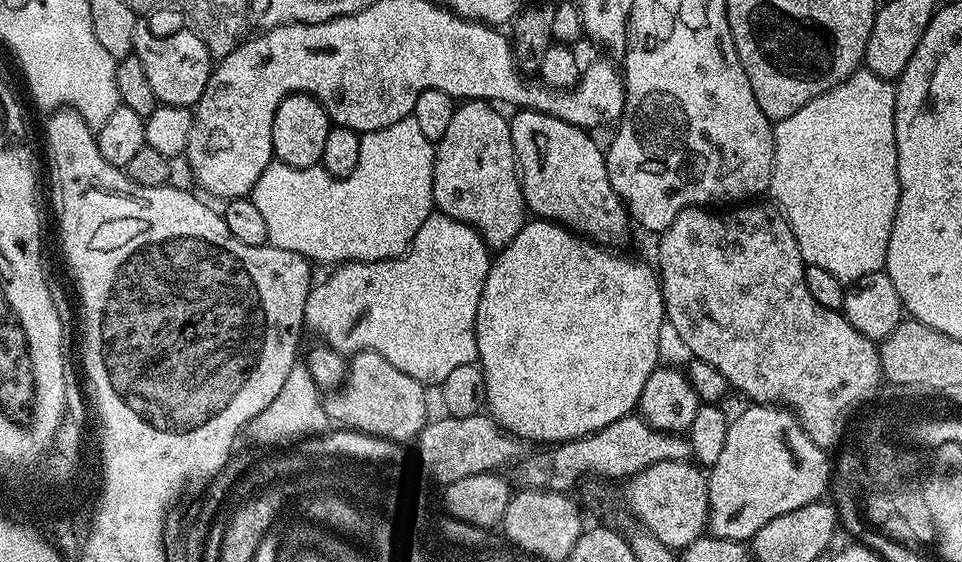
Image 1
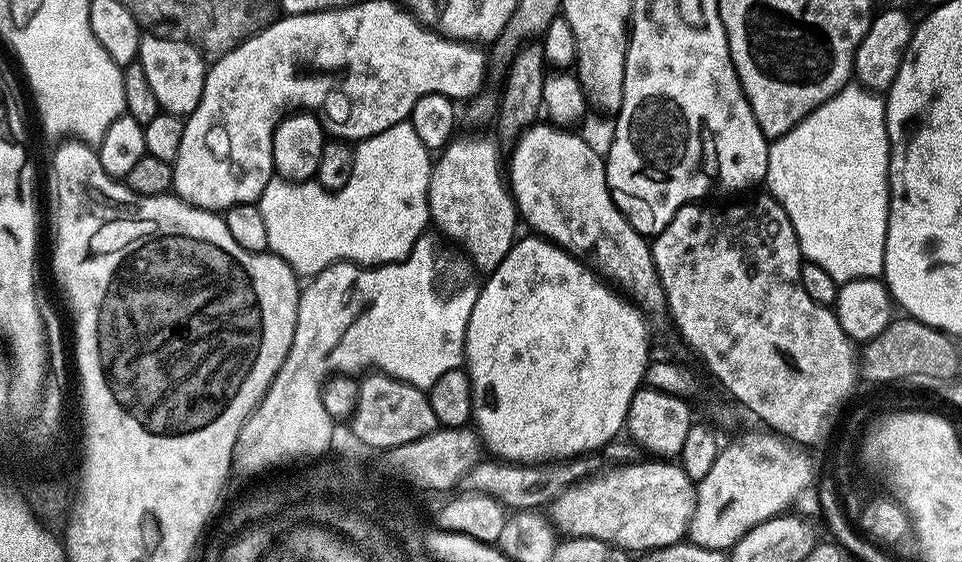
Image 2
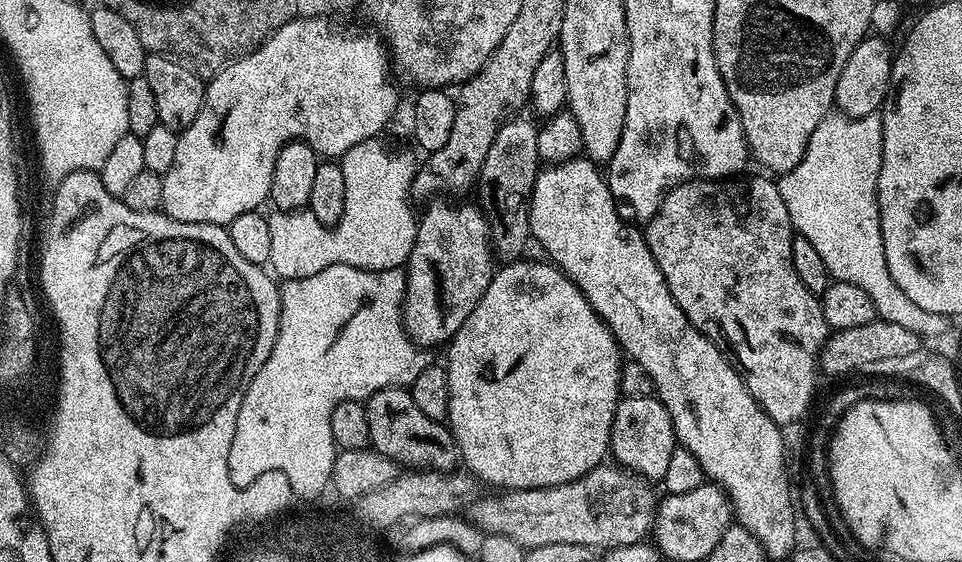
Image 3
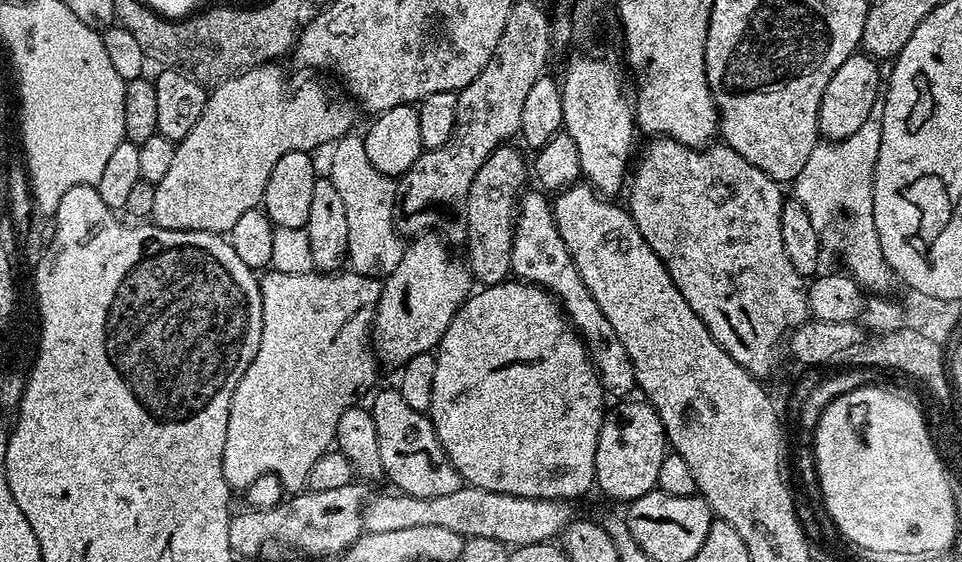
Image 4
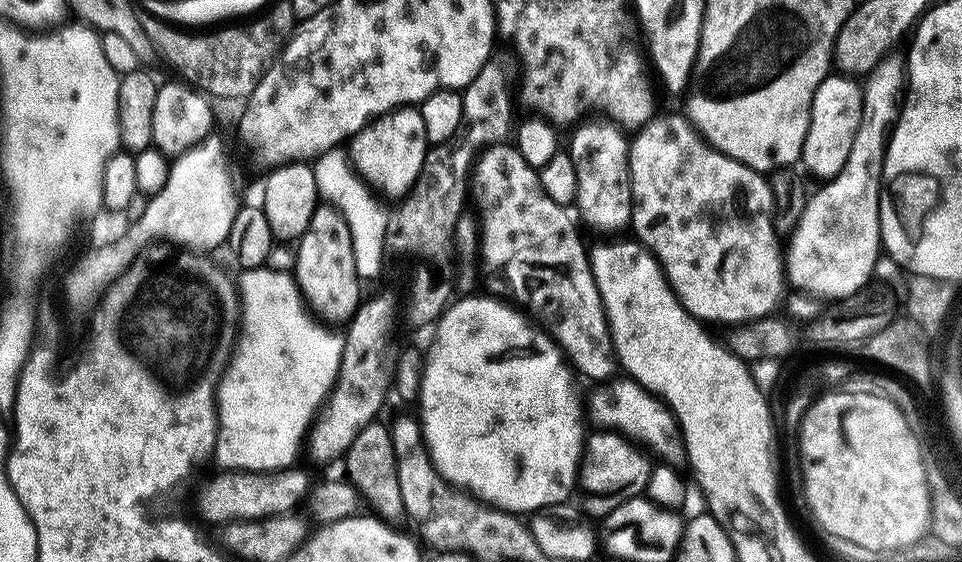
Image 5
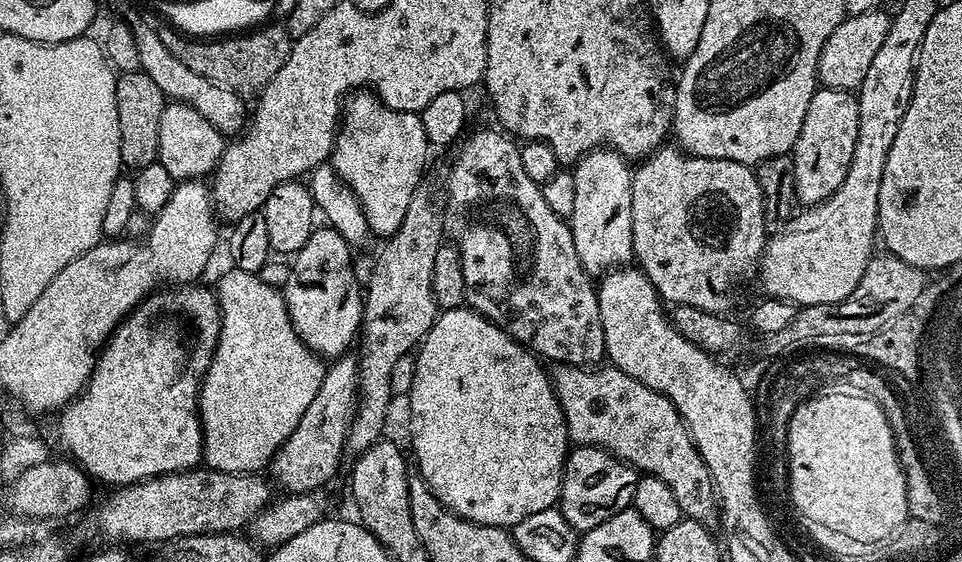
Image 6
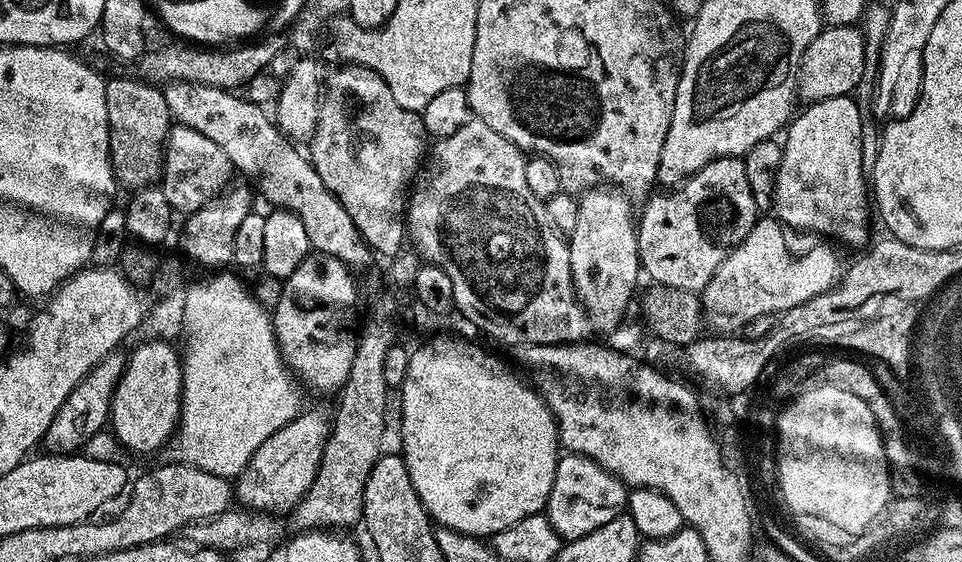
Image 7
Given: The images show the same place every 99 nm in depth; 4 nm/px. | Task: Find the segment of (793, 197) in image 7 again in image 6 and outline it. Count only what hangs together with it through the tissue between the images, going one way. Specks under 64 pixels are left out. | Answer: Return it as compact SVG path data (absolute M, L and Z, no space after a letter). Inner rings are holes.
M817 87L810 98L810 106L806 110L806 118L802 122L802 130L796 139L796 147L792 149L792 181L796 184L796 199L801 205L820 204L828 196L833 196L842 186L846 178L846 170L850 170L850 158L854 158L854 142L858 142L858 102L852 92L843 92L837 88Z

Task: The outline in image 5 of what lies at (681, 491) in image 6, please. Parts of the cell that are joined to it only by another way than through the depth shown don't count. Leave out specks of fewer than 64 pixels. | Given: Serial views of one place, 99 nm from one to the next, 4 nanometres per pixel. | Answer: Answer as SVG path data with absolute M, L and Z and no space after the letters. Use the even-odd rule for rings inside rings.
M617 379L611 386L597 387L600 389L592 396L592 420L596 426L604 430L615 430L631 441L639 442L645 449L653 448L660 458L668 458L671 452L679 453L682 441L678 435L678 426L663 400L657 400L635 380L623 379Z

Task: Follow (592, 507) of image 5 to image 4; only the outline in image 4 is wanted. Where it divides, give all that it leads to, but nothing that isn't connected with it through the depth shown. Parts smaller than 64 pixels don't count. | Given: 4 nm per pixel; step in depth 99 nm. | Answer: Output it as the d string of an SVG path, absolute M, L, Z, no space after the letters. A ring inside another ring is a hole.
M636 399L617 403L620 405L603 417L596 433L596 484L612 502L631 502L653 491L658 470L662 470L662 458L666 455L662 418L647 399Z

